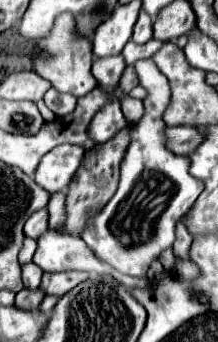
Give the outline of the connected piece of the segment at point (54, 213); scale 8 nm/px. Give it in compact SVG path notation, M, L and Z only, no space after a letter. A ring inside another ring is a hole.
M53 193L47 209L49 209L49 225L59 227L65 221L65 193Z

